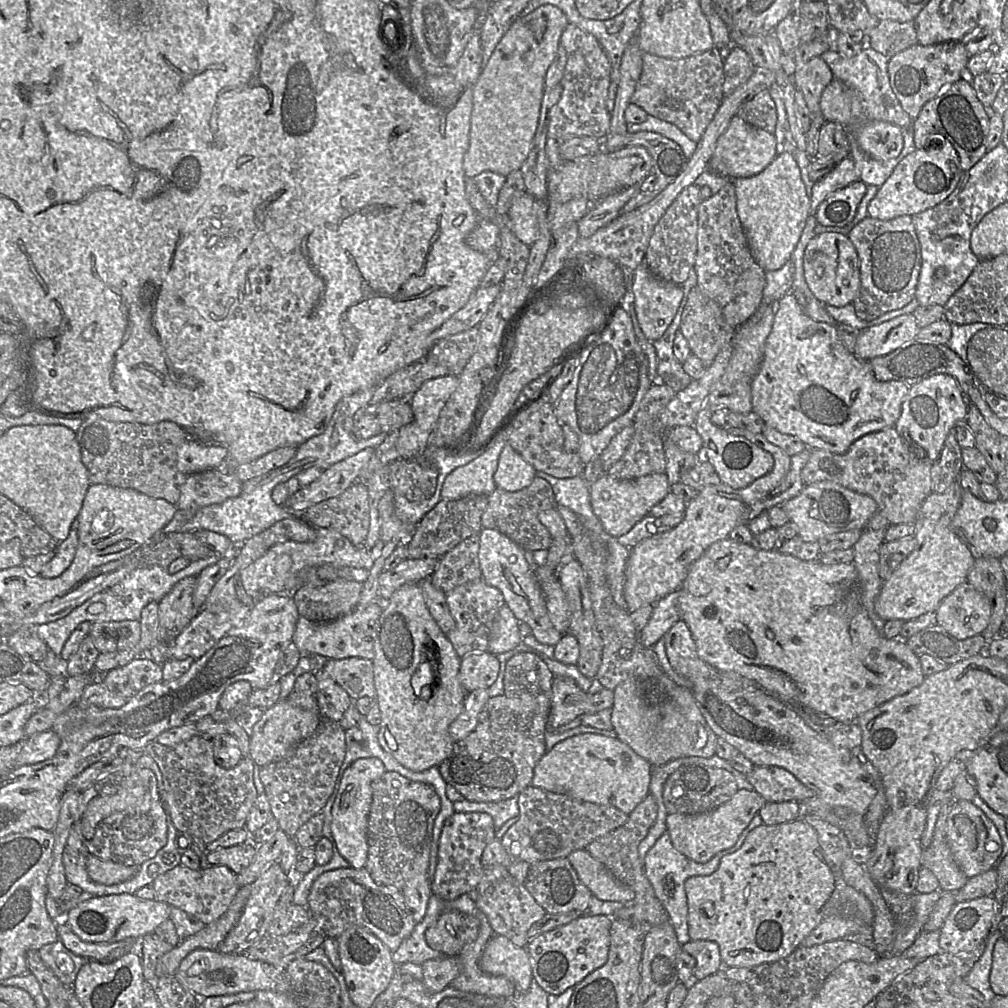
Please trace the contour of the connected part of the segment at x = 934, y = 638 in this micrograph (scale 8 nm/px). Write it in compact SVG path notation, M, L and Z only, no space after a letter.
M935 625L916 633L905 642L918 656L927 654L947 665L953 665L986 654L990 641L982 635L958 640L941 626Z

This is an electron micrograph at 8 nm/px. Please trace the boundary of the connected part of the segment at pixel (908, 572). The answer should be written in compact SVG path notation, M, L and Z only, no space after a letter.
M955 482L944 493L931 493L914 521L917 545L905 560L883 581L876 600L876 613L883 621L914 620L936 612L941 602L966 582L975 558L969 548L951 530L951 522L961 503L963 489Z

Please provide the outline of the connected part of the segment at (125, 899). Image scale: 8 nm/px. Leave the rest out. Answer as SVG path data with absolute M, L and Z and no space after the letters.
M134 894L93 897L63 916L63 921L82 941L109 945L125 939L138 939L170 919L171 906L157 900L142 900Z

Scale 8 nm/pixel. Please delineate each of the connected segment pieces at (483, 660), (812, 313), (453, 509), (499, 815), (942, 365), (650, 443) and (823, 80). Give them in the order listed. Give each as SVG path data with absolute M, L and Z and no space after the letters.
M488 651L473 652L462 658L458 679L468 694L489 688L496 682L500 669L497 655Z
M810 214L799 242L792 253L790 260L794 264L794 275L790 293L794 292L793 295L798 297L799 304L802 306L806 315L812 320L837 327L838 323L826 310L827 305L814 296L804 277L803 255L809 241L817 235L815 232L817 224L815 216Z
M472 495L455 500L441 499L416 525L407 543L408 559L435 558L439 560L463 540L482 529L481 517L489 495Z
M517 796L498 802L470 802L467 800L453 802L455 812L485 813L492 817L495 830L512 818L519 815Z
M913 340L885 356L869 360L868 363L878 381L899 381L911 387L931 376L946 374L954 377L966 394L968 392L968 384L961 374L965 366L960 357L946 344L924 344Z
M654 383L644 395L639 410L634 418L634 426L636 432L625 450L622 457L610 467L608 474L619 479L634 479L646 476L653 473L664 473L666 468L666 457L664 451L665 436L664 432L669 429L663 429L662 425L657 419L658 414L666 407L666 405L673 399L676 391L669 385Z
M820 57L813 58L797 69L791 80L796 90L804 95L811 114L822 116L824 124L826 120L821 113L820 99L826 87L835 80L829 66Z

